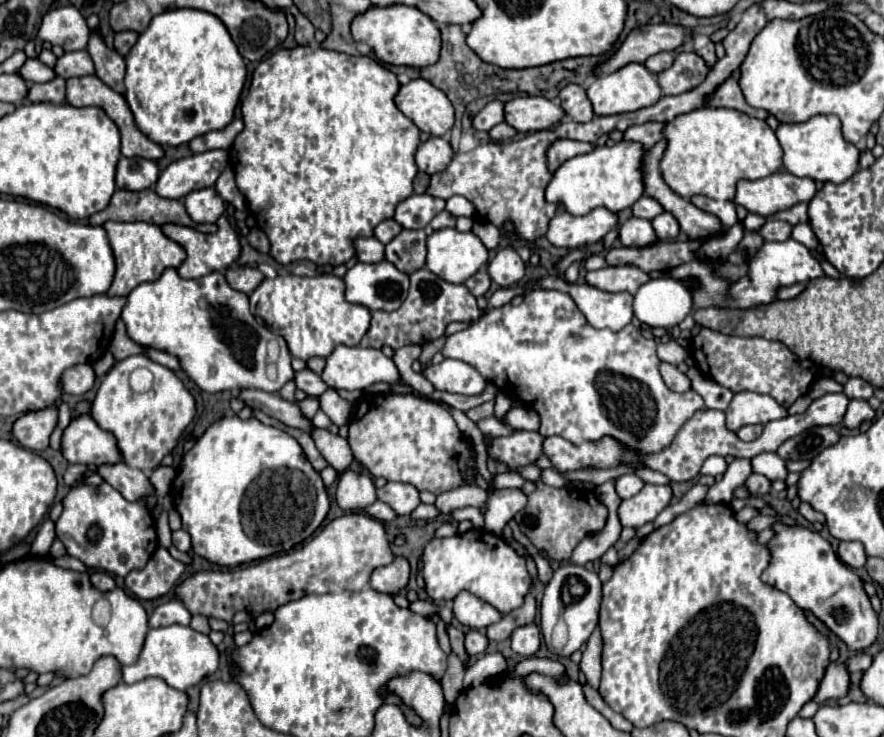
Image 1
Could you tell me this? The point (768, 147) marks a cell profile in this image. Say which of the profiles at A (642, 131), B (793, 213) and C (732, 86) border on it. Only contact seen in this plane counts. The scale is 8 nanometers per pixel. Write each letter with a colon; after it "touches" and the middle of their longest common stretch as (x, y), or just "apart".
A: touches (663, 130)
B: apart
C: touches (738, 111)

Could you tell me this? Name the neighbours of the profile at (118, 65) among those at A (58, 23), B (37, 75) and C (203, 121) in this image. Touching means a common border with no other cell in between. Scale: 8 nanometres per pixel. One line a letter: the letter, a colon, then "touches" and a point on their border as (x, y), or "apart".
A: touches (88, 39)
B: apart
C: touches (125, 75)

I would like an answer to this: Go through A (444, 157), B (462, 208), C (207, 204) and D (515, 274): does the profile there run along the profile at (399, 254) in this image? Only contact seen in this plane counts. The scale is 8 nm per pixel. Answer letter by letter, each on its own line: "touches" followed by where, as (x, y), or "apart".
A: apart
B: apart
C: apart
D: apart

